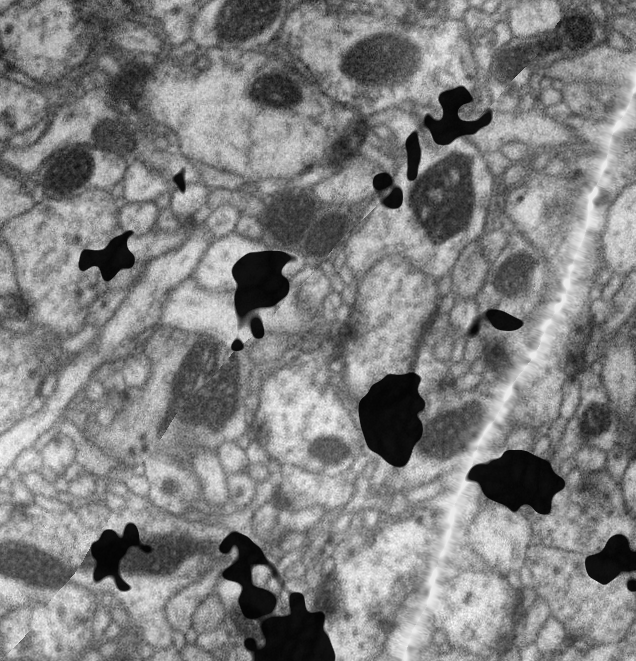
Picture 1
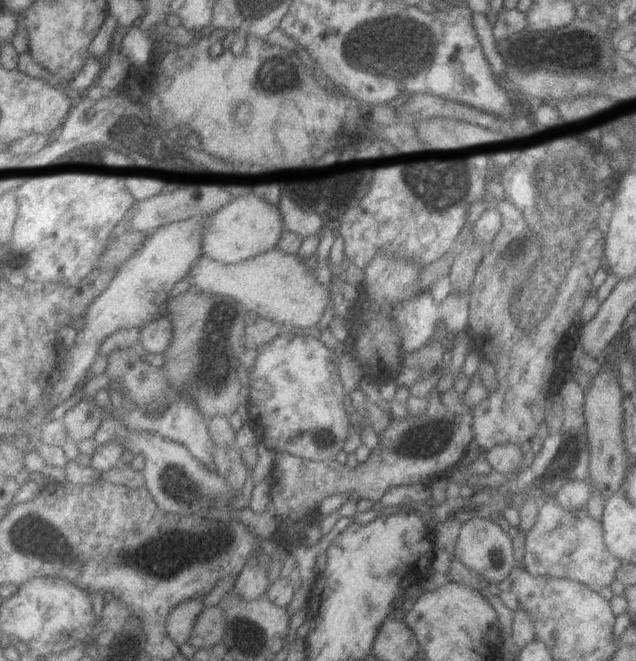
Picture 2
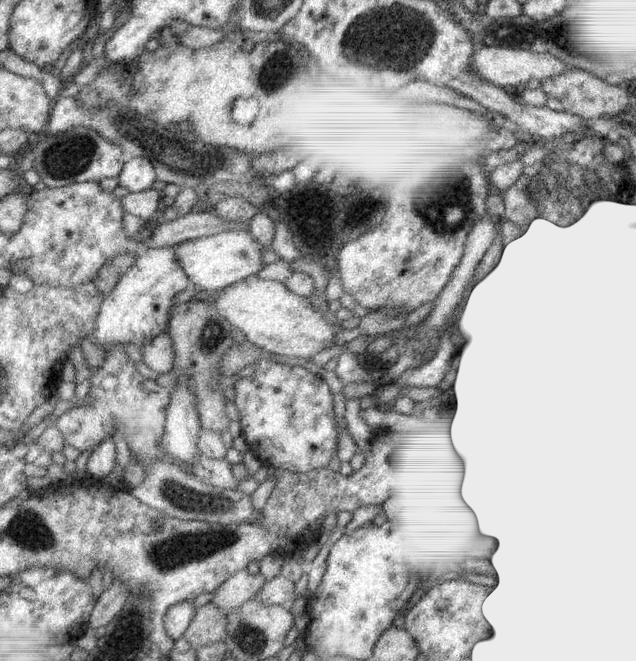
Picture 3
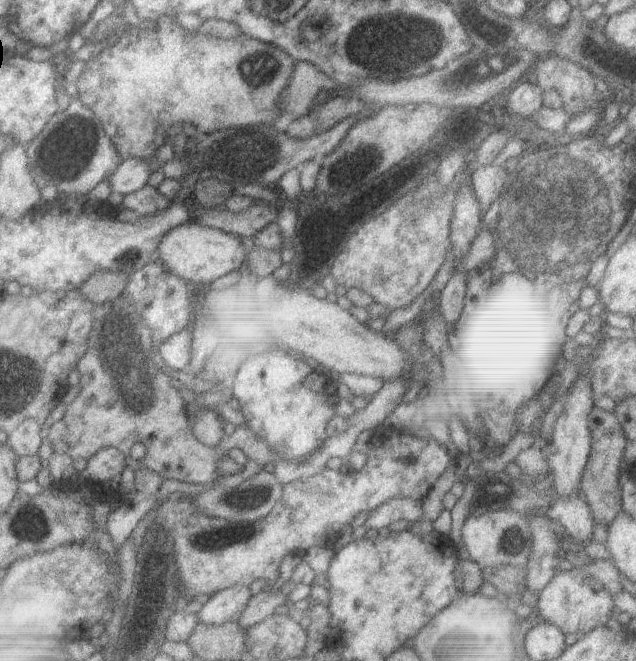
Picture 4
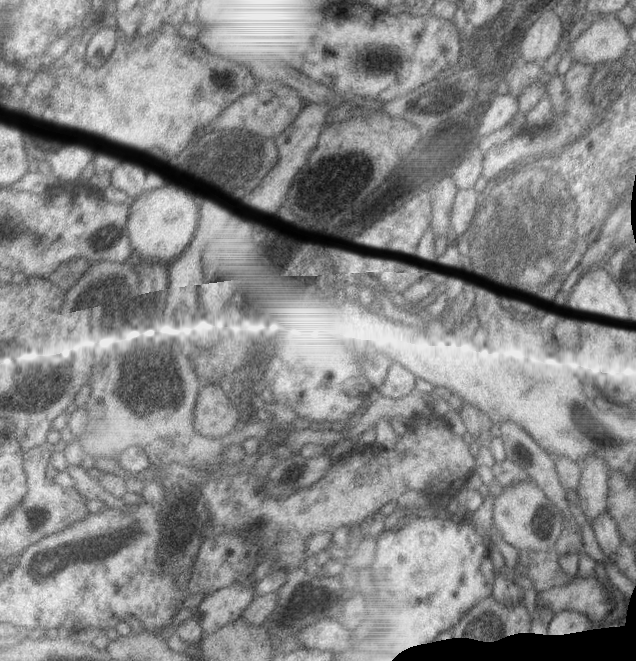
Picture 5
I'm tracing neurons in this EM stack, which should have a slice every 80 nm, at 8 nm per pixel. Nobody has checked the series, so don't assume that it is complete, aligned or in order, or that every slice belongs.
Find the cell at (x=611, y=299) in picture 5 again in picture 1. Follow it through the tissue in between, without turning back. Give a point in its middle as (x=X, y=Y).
(x=635, y=222)

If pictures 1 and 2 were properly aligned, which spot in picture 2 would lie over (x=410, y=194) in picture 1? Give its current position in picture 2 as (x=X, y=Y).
(x=403, y=174)

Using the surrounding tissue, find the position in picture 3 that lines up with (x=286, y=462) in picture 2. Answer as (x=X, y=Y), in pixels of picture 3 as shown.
(x=282, y=478)

